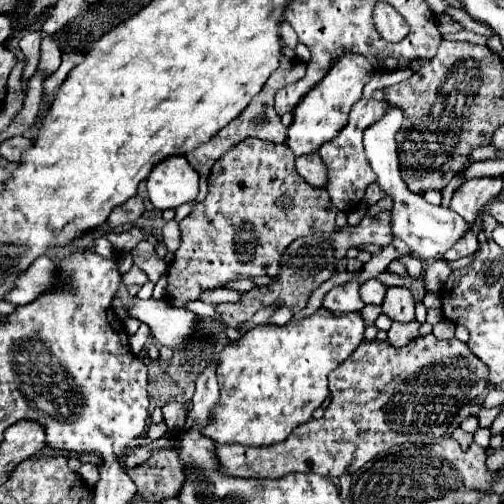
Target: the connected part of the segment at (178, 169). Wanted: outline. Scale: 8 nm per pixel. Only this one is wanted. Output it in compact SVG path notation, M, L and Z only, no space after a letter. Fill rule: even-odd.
M172 156L160 162L148 176L148 196L158 210L176 210L198 196L198 174L184 156Z

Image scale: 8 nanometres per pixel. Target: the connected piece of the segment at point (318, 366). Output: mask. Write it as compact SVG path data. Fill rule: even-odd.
M320 308L314 316L286 326L256 326L244 334L242 340L228 344L220 354L218 386L220 400L212 410L212 420L204 426L202 434L216 444L244 444L244 446L272 446L288 438L288 434L308 422L312 412L328 396L328 374L342 364L364 340L364 320L360 314L334 316Z

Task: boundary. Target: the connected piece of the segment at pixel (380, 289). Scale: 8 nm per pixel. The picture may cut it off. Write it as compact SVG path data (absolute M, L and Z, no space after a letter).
M372 278L366 284L362 284L360 296L362 296L362 300L366 304L378 304L380 306L384 302L384 296L386 296L386 286L382 282L378 282L378 280Z

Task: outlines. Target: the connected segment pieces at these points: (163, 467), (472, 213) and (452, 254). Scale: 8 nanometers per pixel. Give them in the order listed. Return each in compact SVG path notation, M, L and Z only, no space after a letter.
M174 448L154 450L152 456L136 468L126 468L138 494L148 502L162 502L180 494L184 484L184 462Z
M502 175L494 176L494 178L468 180L456 190L456 194L450 202L450 208L454 212L458 212L468 224L474 224L474 218L480 214L480 210L488 202L498 198L498 194L502 190L502 184Z
M470 230L460 242L456 242L456 244L444 254L444 260L458 260L458 258L464 258L464 256L472 256L476 250L478 250L478 238L476 238L474 230Z

